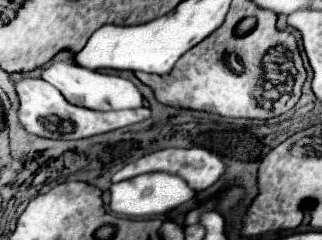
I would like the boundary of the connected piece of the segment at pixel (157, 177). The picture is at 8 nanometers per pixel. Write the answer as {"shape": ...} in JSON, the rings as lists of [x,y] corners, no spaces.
{"shape":[[[147,173],[147,175],[137,175],[133,179],[121,181],[111,185],[111,211],[119,215],[129,215],[129,217],[143,217],[143,215],[161,215],[167,213],[181,203],[189,201],[195,195],[195,191],[187,185],[177,175],[171,173]]]}

